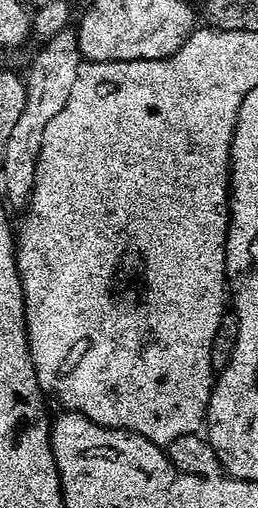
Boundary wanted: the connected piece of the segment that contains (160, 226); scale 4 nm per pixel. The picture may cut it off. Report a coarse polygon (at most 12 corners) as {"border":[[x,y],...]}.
{"border":[[87,61],[16,226],[47,395],[203,429],[226,122]]}

